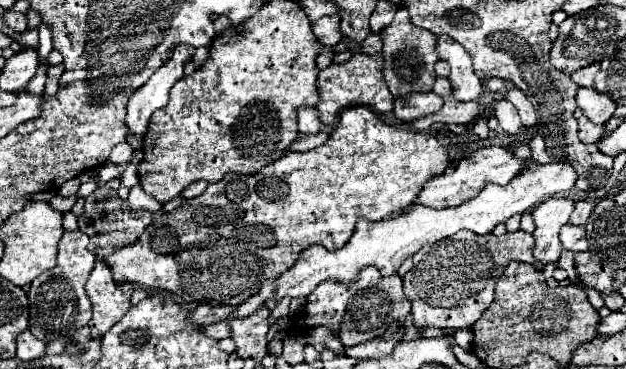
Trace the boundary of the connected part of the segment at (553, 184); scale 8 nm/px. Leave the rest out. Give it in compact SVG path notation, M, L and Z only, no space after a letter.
M553 162L553 164L545 164L545 166L529 164L529 168L525 168L525 172L521 172L521 176L517 176L517 180L513 180L513 184L507 184L507 186L487 184L475 198L463 202L461 206L437 210L437 208L429 208L423 204L413 204L409 208L409 212L403 212L403 214L391 216L391 218L383 218L379 222L359 218L353 236L349 238L349 242L343 248L333 250L333 252L329 252L321 244L313 244L313 246L305 248L289 270L285 270L277 278L265 280L261 290L257 294L253 294L249 300L241 302L231 312L229 318L245 318L245 316L255 314L259 308L263 308L267 304L267 300L273 294L275 294L275 302L279 302L285 296L307 298L325 280L353 284L357 280L359 272L367 266L377 266L381 276L391 276L421 246L437 242L447 236L453 236L455 232L459 232L463 228L467 228L475 234L489 234L499 222L505 222L513 214L523 214L525 210L533 208L535 204L543 202L545 198L571 190L575 180L577 180L577 174L569 162Z

